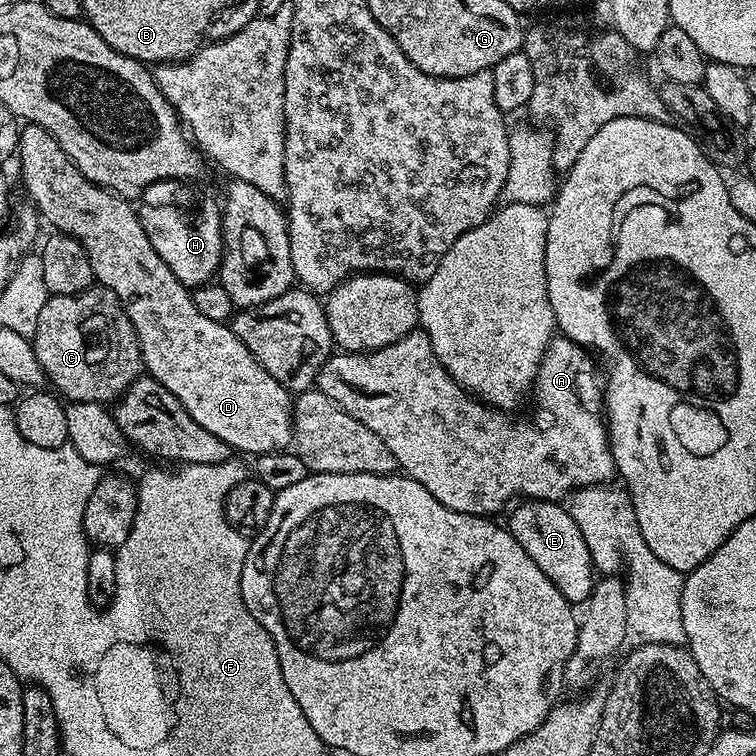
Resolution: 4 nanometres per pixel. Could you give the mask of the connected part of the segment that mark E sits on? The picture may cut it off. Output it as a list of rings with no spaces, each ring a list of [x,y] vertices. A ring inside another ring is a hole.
[[[525,499],[517,503],[507,516],[508,533],[515,538],[518,546],[522,546],[522,550],[526,550],[526,554],[530,554],[530,558],[534,558],[538,570],[542,570],[542,574],[558,586],[569,604],[583,605],[593,587],[594,569],[586,538],[582,538],[582,530],[578,530],[578,522],[574,522],[571,511],[560,502]]]

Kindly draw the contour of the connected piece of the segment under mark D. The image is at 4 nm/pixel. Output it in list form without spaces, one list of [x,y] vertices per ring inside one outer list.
[[[25,123],[20,130],[20,147],[18,149],[18,161],[20,160],[20,176],[24,179],[24,186],[28,190],[28,197],[34,205],[37,212],[45,221],[48,220],[53,224],[57,233],[65,236],[72,236],[86,250],[86,254],[90,258],[90,266],[92,267],[92,275],[103,287],[114,290],[114,294],[118,294],[118,298],[122,302],[122,306],[126,310],[126,314],[130,318],[130,322],[134,326],[134,330],[138,334],[138,342],[140,349],[144,355],[144,366],[147,375],[153,376],[162,386],[166,386],[166,390],[170,390],[170,394],[174,394],[174,398],[178,398],[178,402],[182,402],[182,406],[187,410],[194,422],[198,422],[198,426],[202,426],[204,430],[210,430],[210,434],[214,434],[214,438],[222,438],[228,444],[229,449],[240,452],[252,452],[251,454],[259,454],[261,452],[283,452],[293,443],[292,438],[292,402],[293,397],[288,389],[283,388],[277,380],[270,378],[270,374],[266,374],[266,370],[262,370],[262,366],[254,358],[254,354],[250,354],[250,350],[246,350],[246,346],[242,346],[239,338],[232,333],[231,327],[227,323],[219,324],[214,322],[214,318],[206,318],[199,312],[198,306],[194,306],[192,294],[189,289],[185,288],[182,282],[178,282],[178,278],[174,278],[174,274],[170,270],[170,266],[166,266],[166,262],[162,262],[162,258],[158,258],[158,250],[154,250],[154,246],[150,246],[150,238],[146,238],[146,230],[142,230],[142,222],[135,207],[131,208],[129,201],[123,196],[117,196],[115,192],[109,192],[101,184],[90,182],[82,174],[82,170],[78,170],[78,166],[74,166],[74,162],[66,154],[66,150],[62,150],[58,146],[56,139],[49,134],[47,130],[40,124]]]

